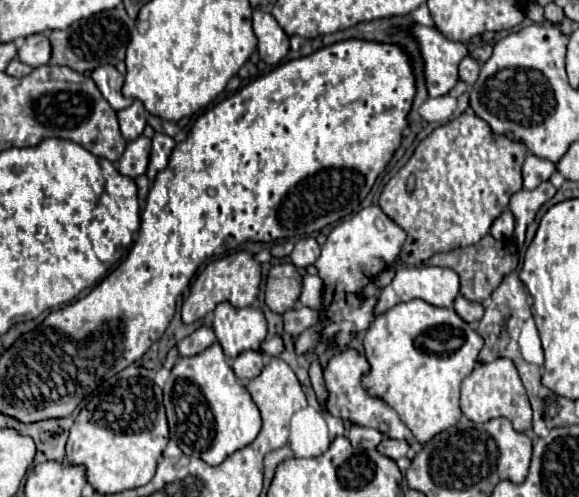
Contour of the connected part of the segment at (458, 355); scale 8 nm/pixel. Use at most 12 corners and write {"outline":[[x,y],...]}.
{"outline":[[421,299],[365,333],[369,395],[419,443],[453,427],[483,337]]}

